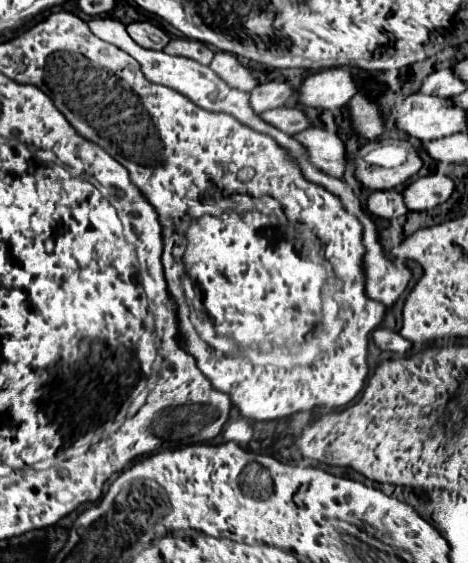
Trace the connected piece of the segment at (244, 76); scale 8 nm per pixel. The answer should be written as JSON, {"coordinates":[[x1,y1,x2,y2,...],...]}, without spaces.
{"coordinates":[[217,52,211,62,211,70,233,88,251,92,253,88,259,86,257,78,251,74,251,70,247,66,243,66,241,62,237,62,237,58,229,52]]}

